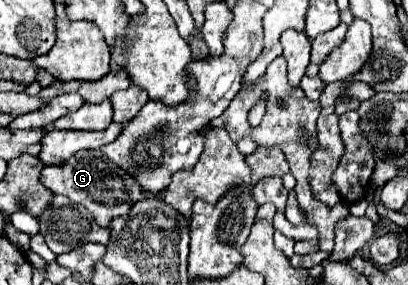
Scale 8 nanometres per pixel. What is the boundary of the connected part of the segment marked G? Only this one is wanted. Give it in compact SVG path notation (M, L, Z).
M100 149L96 151L78 151L72 159L66 159L62 165L46 165L40 171L40 183L56 195L68 197L72 203L84 205L94 221L102 227L108 227L114 217L120 217L132 209L132 205L144 199L136 179L126 175L118 165L114 165Z

